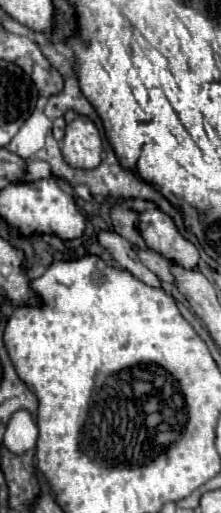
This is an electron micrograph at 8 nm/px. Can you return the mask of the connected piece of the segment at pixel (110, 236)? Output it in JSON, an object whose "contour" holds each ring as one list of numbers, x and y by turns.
{"contour":[[100,231,98,233,98,243,108,249,110,257,114,259,114,263,126,271,130,271,132,275,136,275,136,279,152,285,152,287,160,287,160,279,148,271,140,259,136,259,136,251,132,251,132,245,122,237,118,235,116,231]]}

